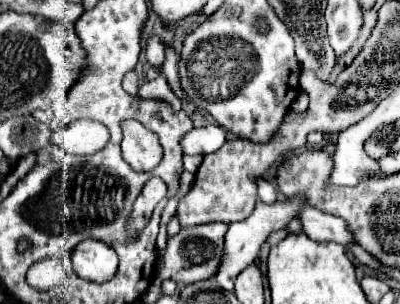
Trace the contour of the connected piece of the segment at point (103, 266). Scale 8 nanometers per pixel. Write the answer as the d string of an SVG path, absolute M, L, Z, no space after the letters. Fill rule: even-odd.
M89 238L83 240L73 250L73 270L79 278L89 282L107 282L115 276L117 270L117 254L111 246L101 240Z

